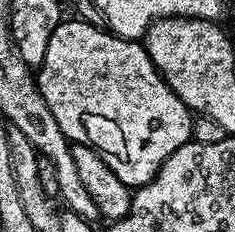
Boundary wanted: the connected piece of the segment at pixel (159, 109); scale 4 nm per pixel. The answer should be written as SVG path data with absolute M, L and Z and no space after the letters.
M65 18L61 21L58 29L50 33L46 57L35 72L36 86L40 88L54 121L58 121L58 129L62 129L68 140L93 147L102 161L106 161L106 165L118 173L118 178L135 189L155 177L170 153L189 143L194 115L161 77L143 42L123 39L100 27L83 23L80 19Z

